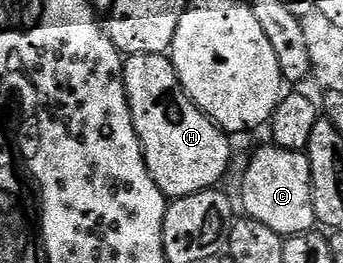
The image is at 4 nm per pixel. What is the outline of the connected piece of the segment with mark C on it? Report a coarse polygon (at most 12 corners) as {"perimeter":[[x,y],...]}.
{"perimeter":[[266,143],[239,183],[244,216],[314,232],[308,152]]}

